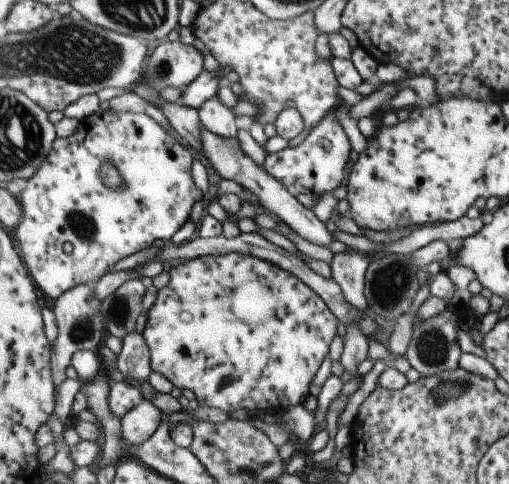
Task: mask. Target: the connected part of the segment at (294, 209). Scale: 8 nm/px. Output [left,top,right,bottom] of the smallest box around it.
[200,128,333,248]

